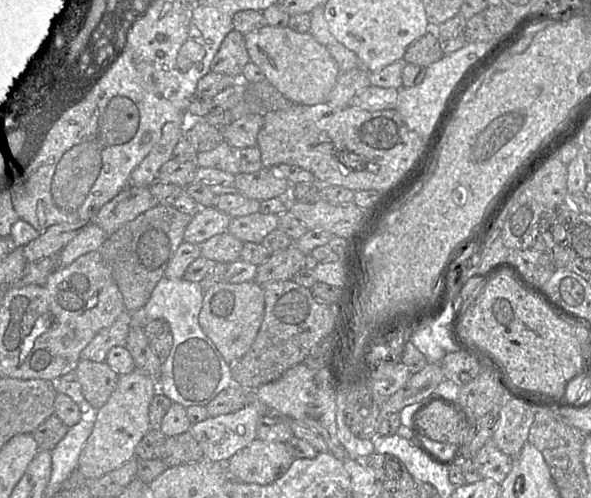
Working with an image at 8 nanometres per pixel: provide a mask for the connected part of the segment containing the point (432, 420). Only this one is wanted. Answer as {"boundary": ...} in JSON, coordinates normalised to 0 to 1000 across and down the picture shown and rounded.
{"boundary":[[[728,807],[711,819],[699,837],[711,873],[721,873],[743,890],[770,888],[782,853],[772,827],[746,807]]]}

